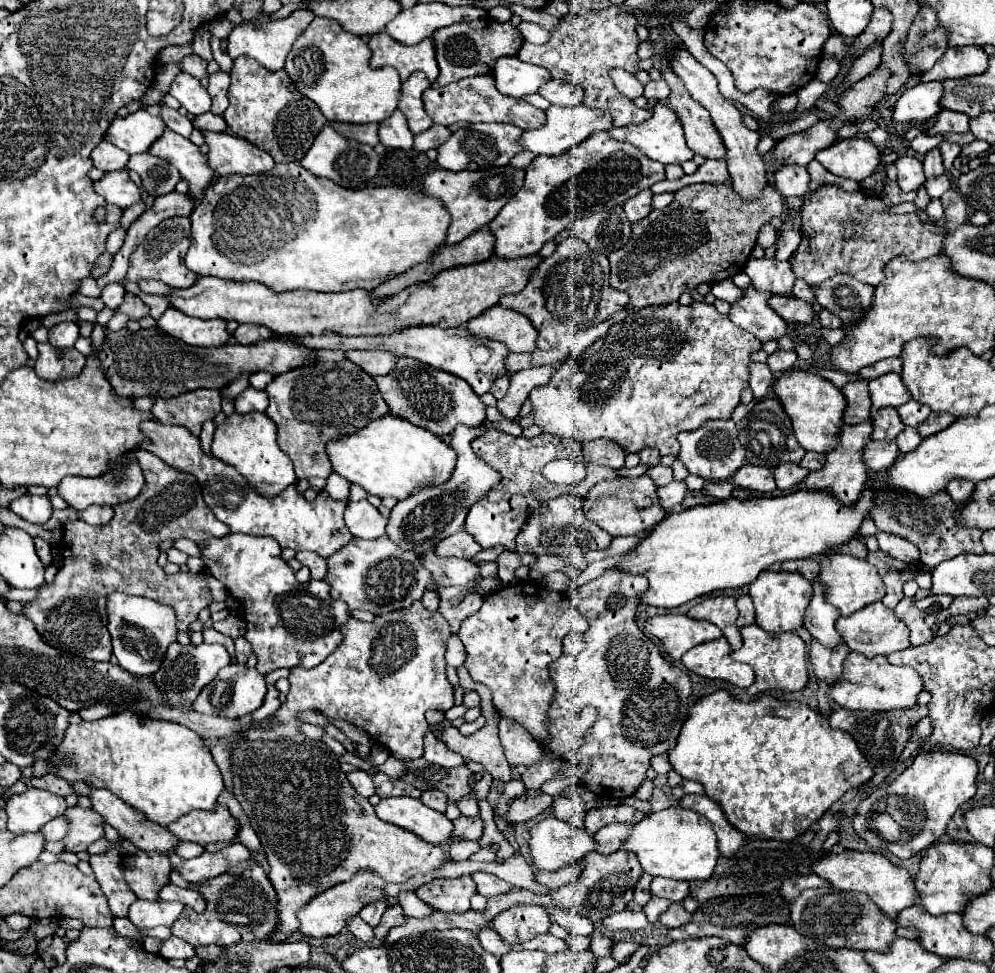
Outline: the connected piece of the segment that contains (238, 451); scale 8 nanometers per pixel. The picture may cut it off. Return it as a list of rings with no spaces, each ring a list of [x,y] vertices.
[[[234,412],[232,416],[228,416],[226,422],[216,428],[212,454],[218,456],[222,462],[234,466],[264,498],[272,498],[272,494],[280,494],[296,482],[292,462],[290,458],[286,458],[276,442],[276,426],[262,412],[252,412],[244,416]]]

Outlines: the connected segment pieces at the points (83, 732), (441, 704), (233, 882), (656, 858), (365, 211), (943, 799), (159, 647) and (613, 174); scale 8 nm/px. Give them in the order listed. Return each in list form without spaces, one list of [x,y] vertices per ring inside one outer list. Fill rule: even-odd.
[[[122,710],[114,716],[96,722],[70,724],[66,730],[66,738],[58,746],[56,754],[50,760],[42,760],[34,764],[34,776],[40,778],[48,774],[48,764],[58,764],[58,770],[54,774],[70,784],[74,780],[82,780],[82,782],[90,780],[90,786],[94,788],[112,790],[112,794],[116,794],[128,806],[146,814],[150,822],[156,822],[160,826],[168,826],[170,822],[178,820],[182,814],[190,810],[214,810],[218,796],[224,790],[222,774],[210,750],[202,744],[202,738],[196,732],[174,722],[142,718],[130,710]]]
[[[414,602],[410,608],[376,616],[372,622],[360,622],[350,618],[342,628],[344,642],[312,670],[300,666],[290,670],[288,700],[274,714],[276,724],[272,728],[250,728],[246,732],[248,742],[278,742],[282,738],[294,738],[300,732],[302,710],[320,710],[332,718],[346,720],[365,730],[371,738],[390,750],[398,758],[420,758],[424,754],[423,738],[428,730],[424,714],[428,710],[450,710],[454,706],[454,688],[446,680],[446,642],[452,634],[450,624],[436,610],[424,608],[422,602]]]
[[[254,864],[240,874],[222,874],[218,878],[206,880],[200,890],[206,900],[206,912],[198,914],[190,908],[184,908],[178,920],[172,924],[172,934],[186,940],[192,946],[232,946],[238,942],[256,942],[266,938],[274,926],[278,924],[276,916],[276,892],[262,870],[262,866]]]
[[[670,806],[640,820],[632,834],[624,840],[622,850],[632,850],[638,856],[642,870],[650,876],[664,876],[674,880],[706,880],[712,878],[714,866],[720,858],[714,828],[706,818],[682,806]]]
[[[276,164],[274,170],[266,174],[254,174],[254,176],[220,176],[216,182],[212,182],[200,204],[194,208],[194,214],[190,216],[192,220],[192,244],[190,250],[184,258],[186,266],[198,274],[198,276],[216,276],[224,280],[234,280],[234,282],[246,282],[254,280],[260,284],[266,284],[274,292],[292,292],[292,290],[308,290],[308,292],[344,292],[344,290],[354,290],[354,288],[366,288],[374,290],[382,282],[386,282],[390,276],[402,274],[410,266],[424,262],[432,256],[436,248],[442,246],[442,240],[446,238],[446,230],[450,224],[450,216],[444,210],[442,202],[424,196],[422,192],[414,192],[408,188],[364,188],[364,190],[348,190],[340,188],[332,180],[318,178],[310,174],[306,168],[300,164]]]
[[[950,750],[920,752],[894,782],[878,786],[860,802],[854,830],[874,848],[886,850],[898,858],[910,858],[928,850],[946,834],[954,812],[976,794],[976,778],[978,762],[972,756]]]
[[[124,592],[108,594],[108,632],[112,636],[114,656],[118,664],[136,676],[150,676],[158,670],[166,648],[176,640],[176,612],[170,606],[162,606],[150,598],[130,596]]]
[[[594,132],[560,156],[536,156],[526,168],[524,186],[488,224],[496,236],[494,254],[500,258],[534,256],[542,246],[570,228],[578,218],[610,206],[624,206],[626,198],[664,180],[664,166],[642,154],[632,144],[616,142],[604,132]]]

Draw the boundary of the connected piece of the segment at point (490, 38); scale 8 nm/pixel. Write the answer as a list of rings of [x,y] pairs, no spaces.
[[[490,16],[436,30],[432,38],[434,38],[436,62],[440,68],[440,76],[436,78],[434,88],[442,88],[446,84],[452,84],[470,76],[492,74],[496,60],[502,56],[516,56],[516,52],[524,42],[524,36],[520,34],[518,28],[514,28],[510,22],[496,22]]]

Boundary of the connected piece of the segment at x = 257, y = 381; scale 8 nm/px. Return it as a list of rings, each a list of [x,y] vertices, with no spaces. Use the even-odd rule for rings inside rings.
[[[258,372],[258,374],[252,374],[250,376],[250,386],[252,388],[256,388],[256,390],[264,390],[270,382],[272,382],[272,374],[268,374],[268,372]]]

